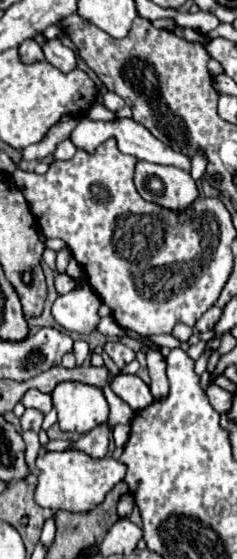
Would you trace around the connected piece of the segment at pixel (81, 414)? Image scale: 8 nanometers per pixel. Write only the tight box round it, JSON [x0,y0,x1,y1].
[51,382,109,434]

